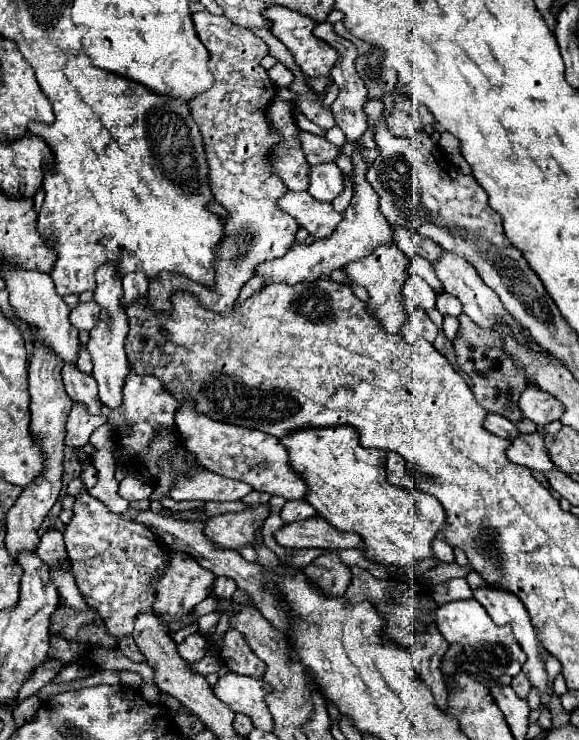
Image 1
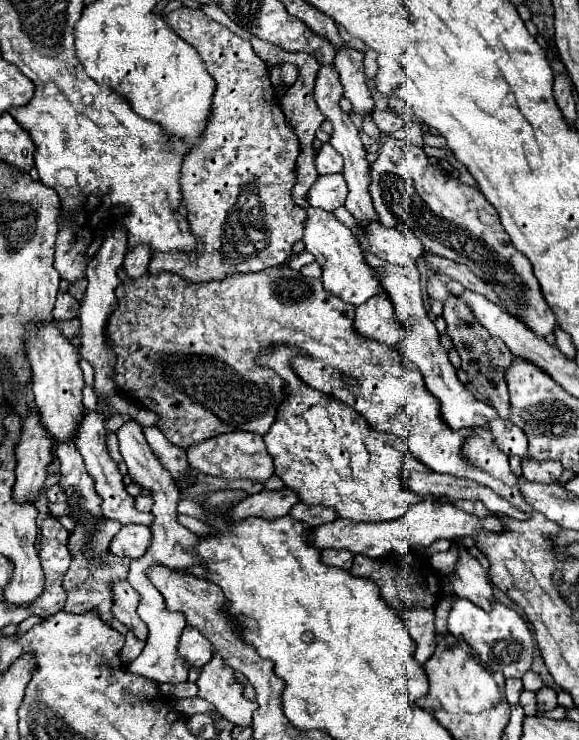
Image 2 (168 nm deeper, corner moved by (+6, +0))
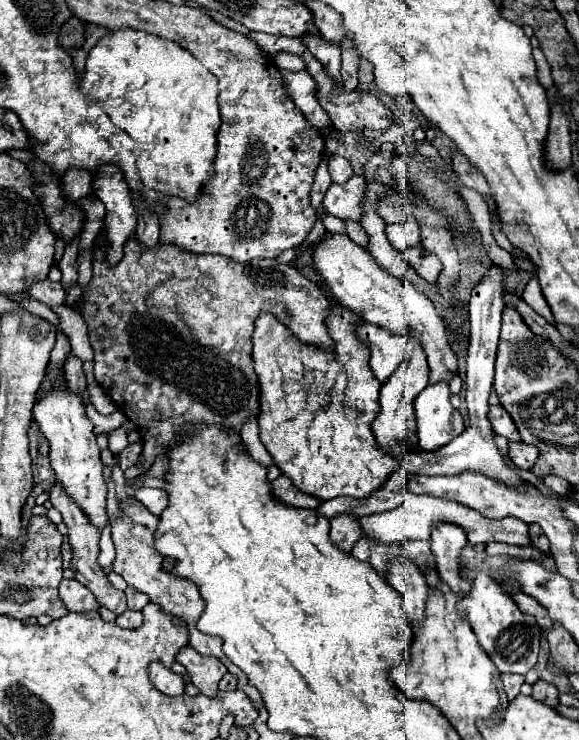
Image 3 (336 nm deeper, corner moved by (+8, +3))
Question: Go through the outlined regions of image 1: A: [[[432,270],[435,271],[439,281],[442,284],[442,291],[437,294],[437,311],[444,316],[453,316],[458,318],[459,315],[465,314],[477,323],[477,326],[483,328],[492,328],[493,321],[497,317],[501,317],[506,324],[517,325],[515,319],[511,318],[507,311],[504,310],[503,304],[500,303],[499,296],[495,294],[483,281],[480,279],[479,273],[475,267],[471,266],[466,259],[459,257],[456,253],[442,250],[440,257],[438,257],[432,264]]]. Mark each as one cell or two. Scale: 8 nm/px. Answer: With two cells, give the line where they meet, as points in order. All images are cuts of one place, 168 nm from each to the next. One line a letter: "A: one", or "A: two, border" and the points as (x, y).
A: two, border (442, 291), (454, 296), (460, 302), (463, 313)

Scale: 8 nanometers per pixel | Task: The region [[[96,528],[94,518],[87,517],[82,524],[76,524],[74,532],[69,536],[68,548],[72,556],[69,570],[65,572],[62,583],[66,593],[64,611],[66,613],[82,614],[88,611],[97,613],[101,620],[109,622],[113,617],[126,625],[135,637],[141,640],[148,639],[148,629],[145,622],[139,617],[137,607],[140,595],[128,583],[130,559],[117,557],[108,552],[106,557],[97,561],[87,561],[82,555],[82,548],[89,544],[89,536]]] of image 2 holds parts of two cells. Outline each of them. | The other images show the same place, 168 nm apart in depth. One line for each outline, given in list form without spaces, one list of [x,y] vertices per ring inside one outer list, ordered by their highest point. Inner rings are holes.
[[[87,517],[82,524],[76,524],[74,532],[69,536],[68,548],[72,556],[69,570],[65,572],[62,583],[66,593],[64,611],[66,613],[82,614],[88,611],[97,613],[101,620],[109,622],[112,618],[112,594],[110,584],[114,580],[127,578],[130,559],[117,557],[108,552],[106,557],[97,561],[87,561],[82,555],[82,548],[89,544],[89,536],[96,528],[94,518]]]
[[[127,578],[114,580],[110,584],[110,594],[112,594],[113,617],[123,623],[123,625],[126,625],[134,633],[135,637],[141,640],[147,640],[147,626],[145,626],[145,622],[137,613],[140,595],[128,583]]]

